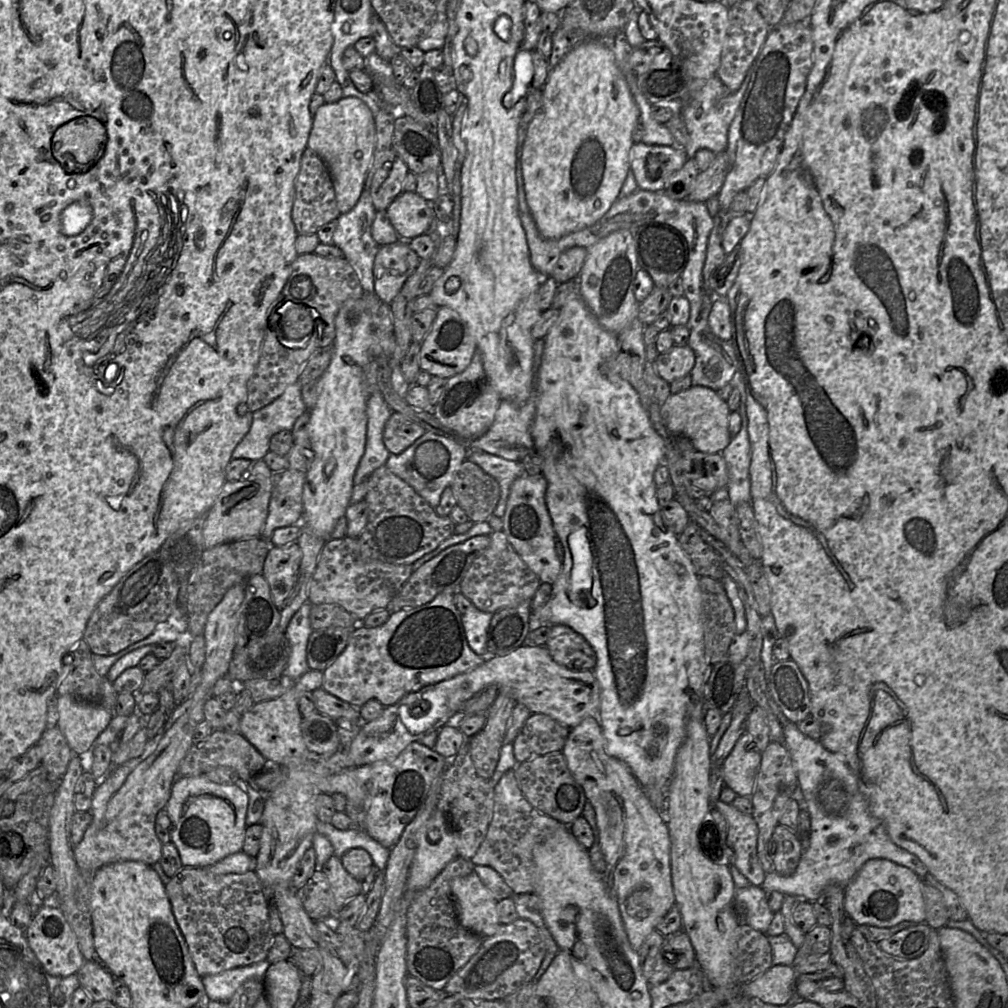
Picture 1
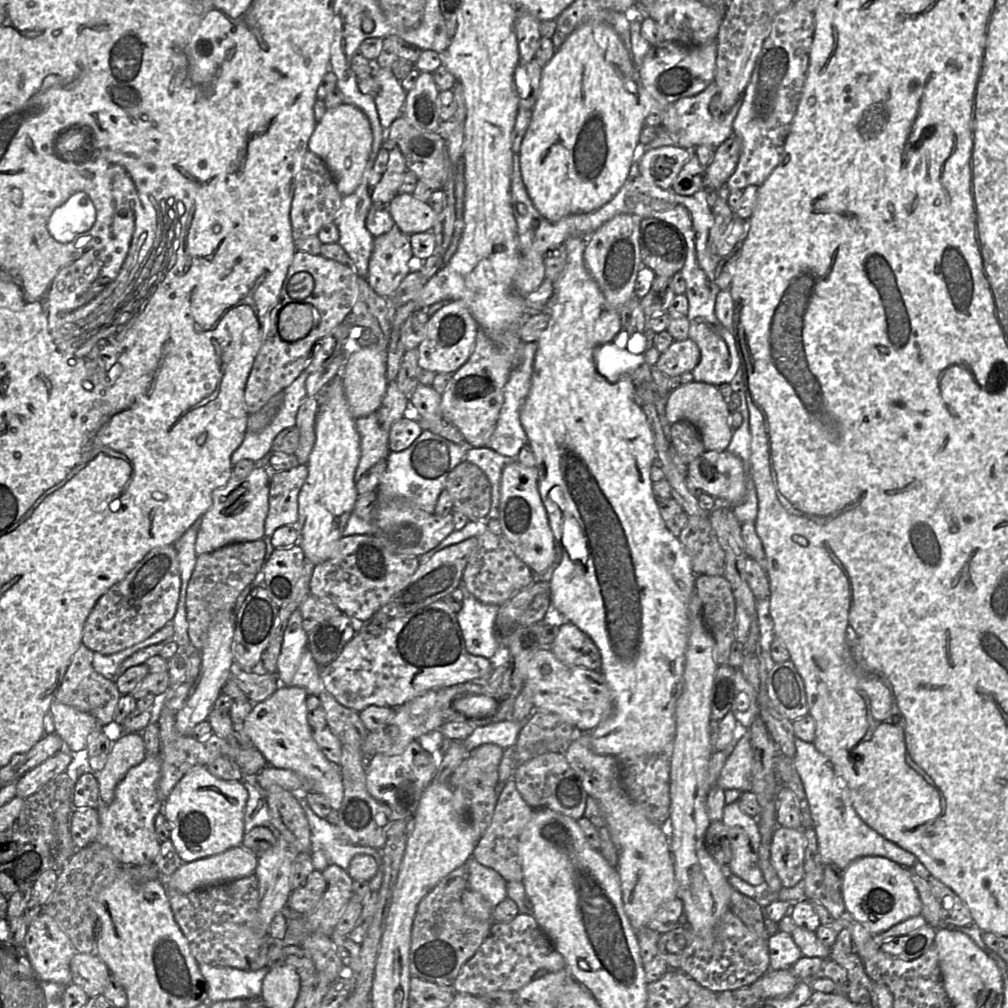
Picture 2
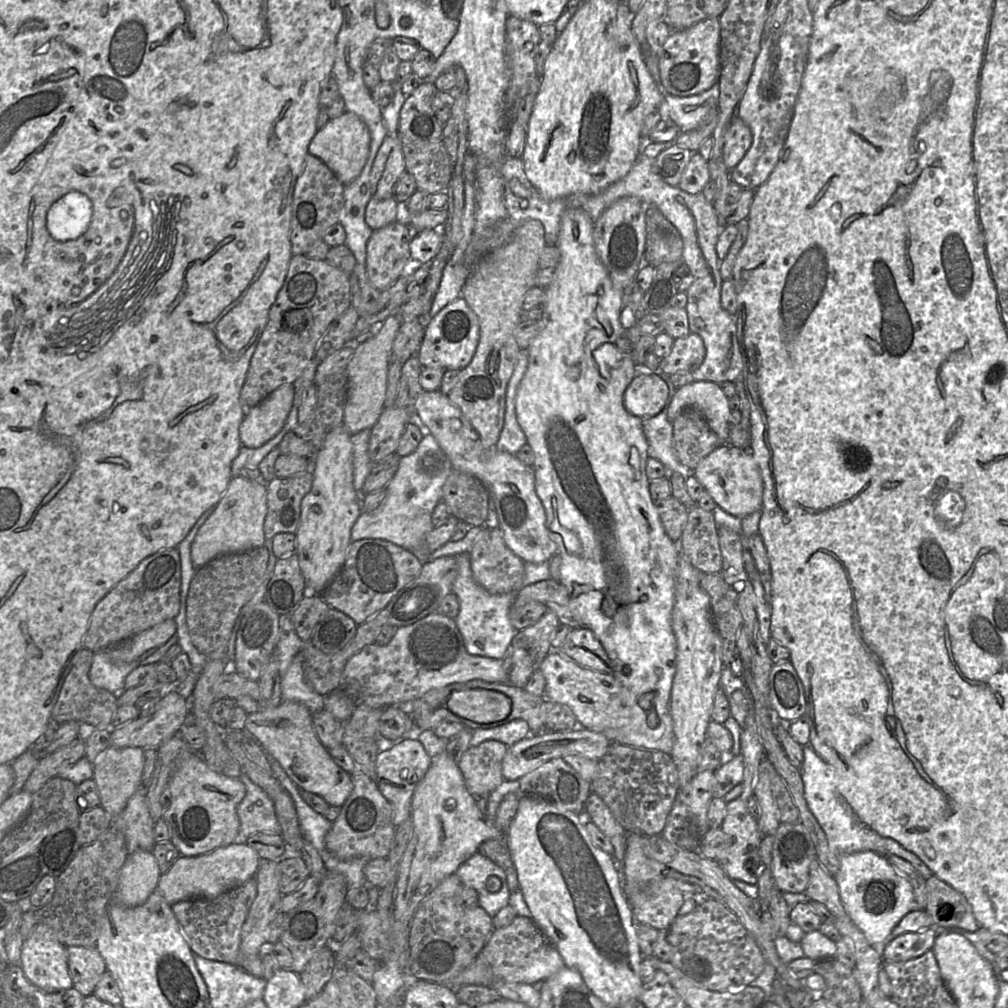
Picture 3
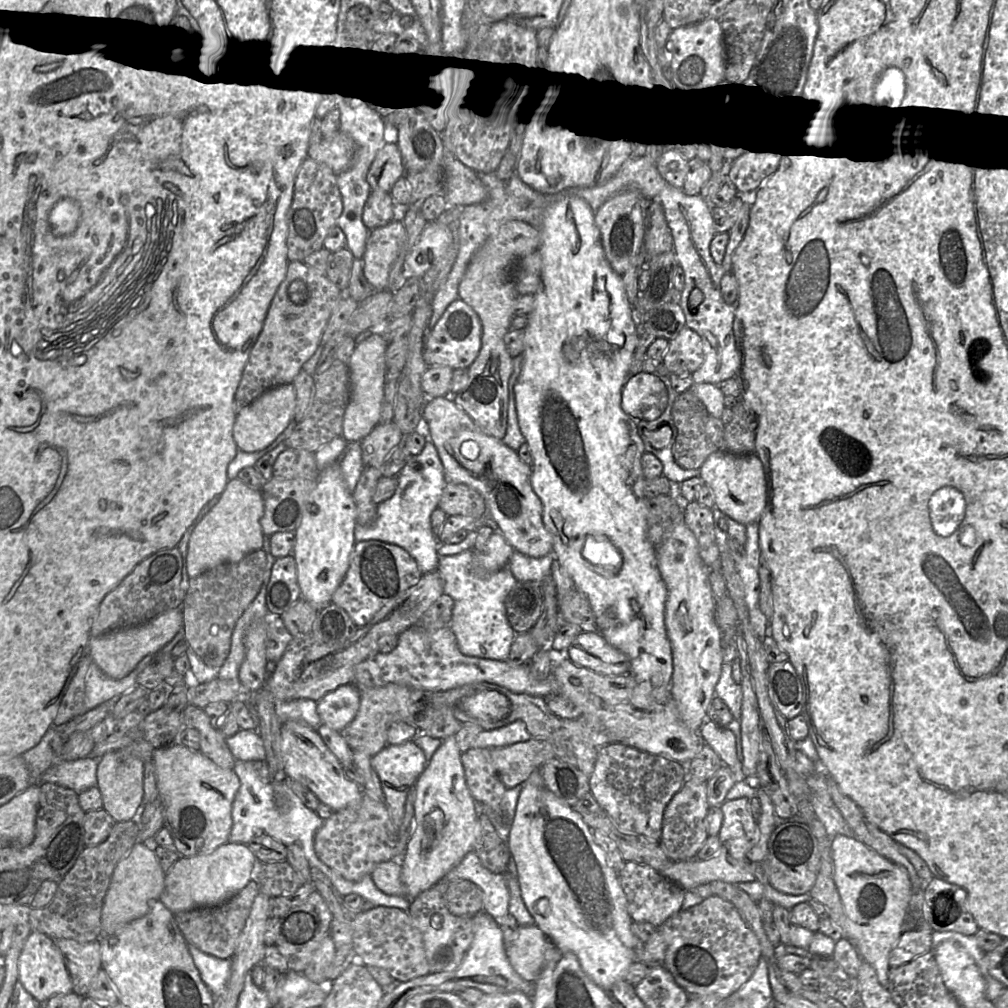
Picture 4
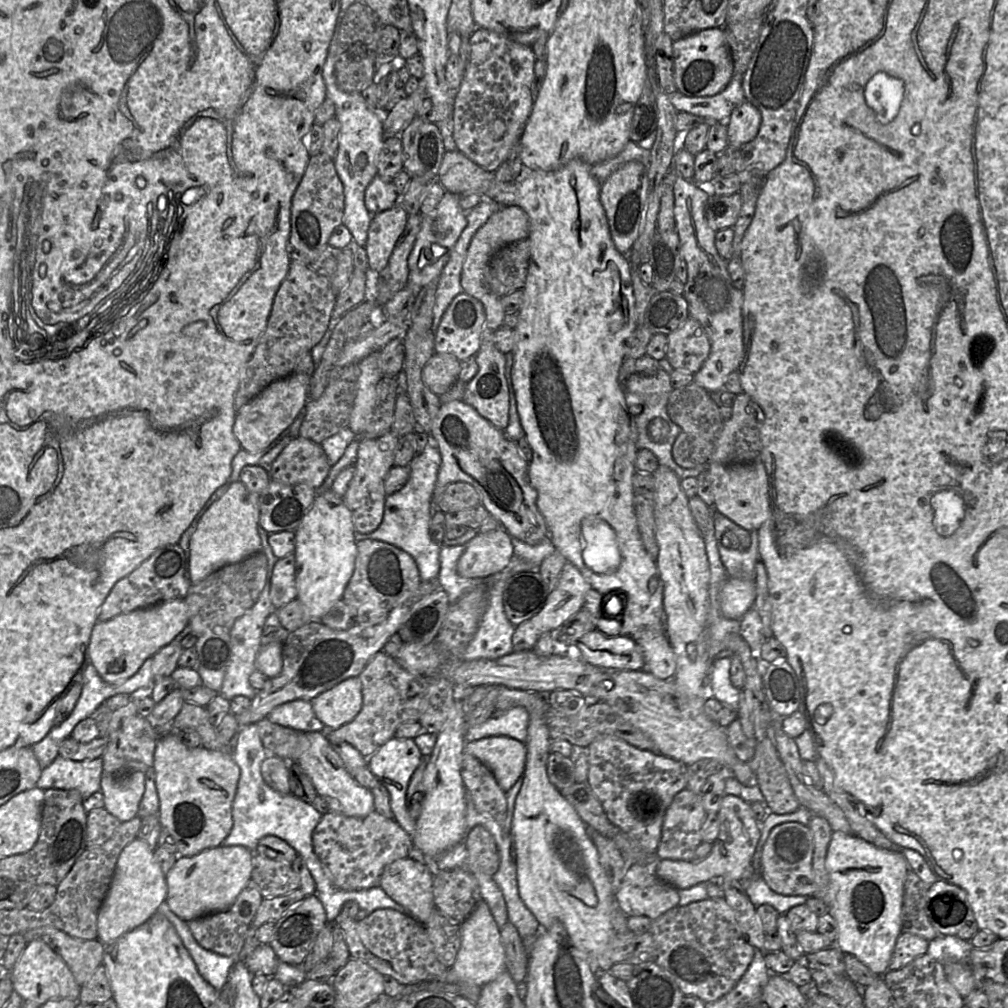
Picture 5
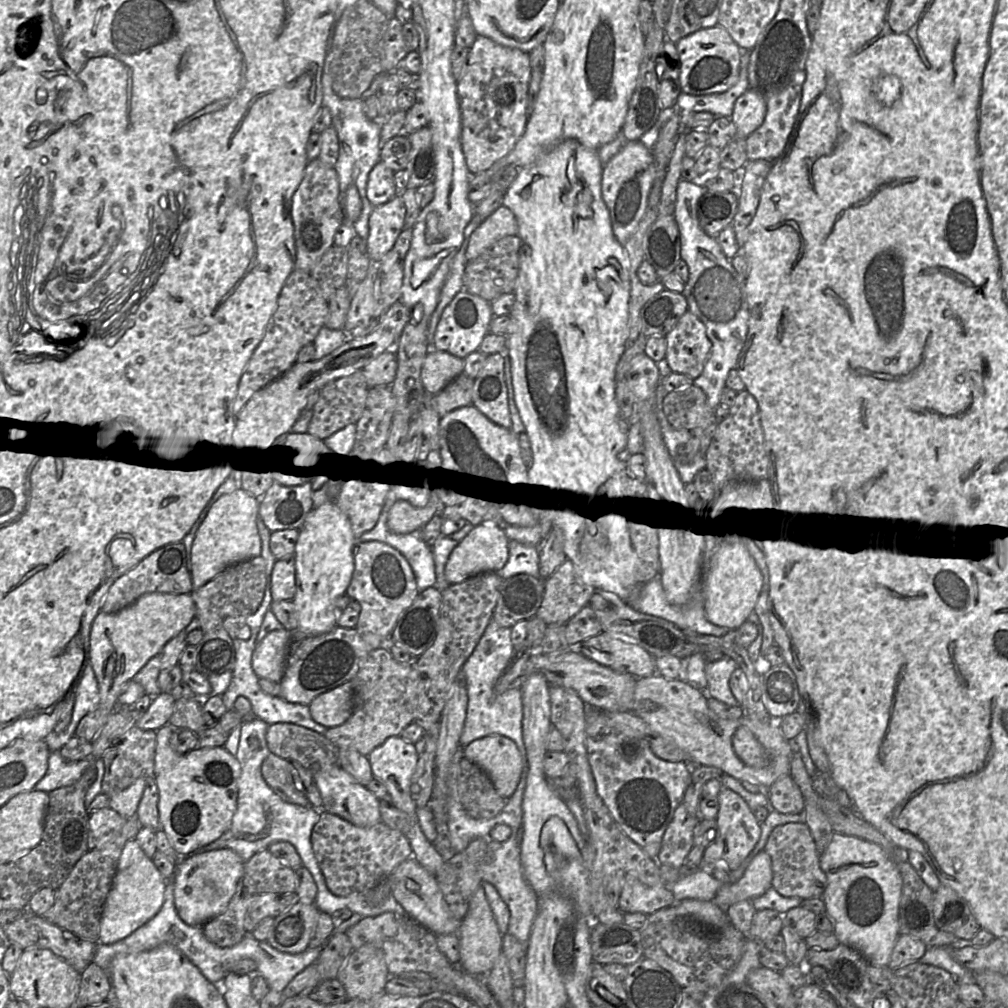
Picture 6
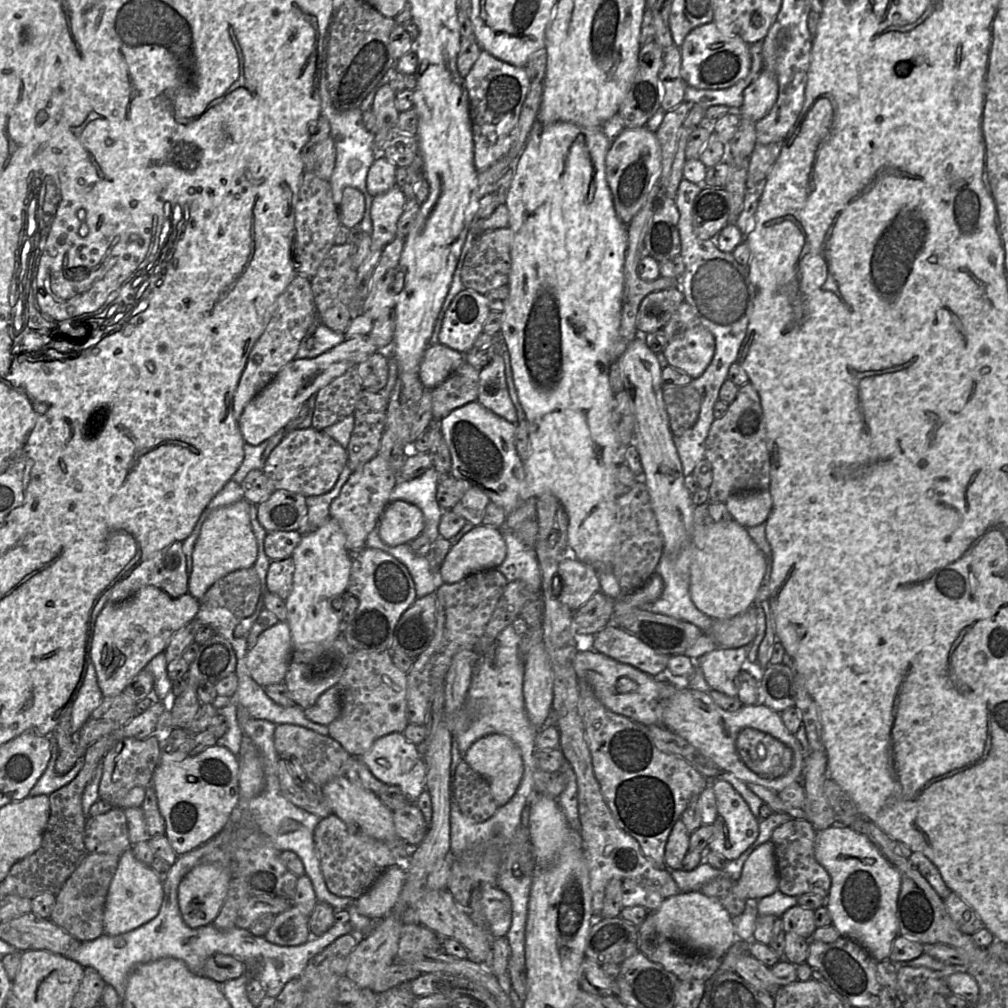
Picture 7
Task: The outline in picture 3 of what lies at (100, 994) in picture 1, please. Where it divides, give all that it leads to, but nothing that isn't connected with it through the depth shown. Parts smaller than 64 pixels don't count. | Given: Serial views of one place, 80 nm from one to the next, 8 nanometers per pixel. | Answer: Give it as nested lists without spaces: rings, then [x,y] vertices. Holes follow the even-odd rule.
[[[67,947],[68,969],[73,987],[84,997],[93,995],[94,990],[107,972],[106,964],[96,947]]]

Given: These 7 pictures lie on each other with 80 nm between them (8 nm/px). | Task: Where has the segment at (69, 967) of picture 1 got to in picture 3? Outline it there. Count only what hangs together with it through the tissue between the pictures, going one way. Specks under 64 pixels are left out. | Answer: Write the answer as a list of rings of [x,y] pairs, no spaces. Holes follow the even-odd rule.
[[[37,923],[24,940],[20,966],[29,982],[44,992],[56,994],[73,987],[67,947],[45,924]]]

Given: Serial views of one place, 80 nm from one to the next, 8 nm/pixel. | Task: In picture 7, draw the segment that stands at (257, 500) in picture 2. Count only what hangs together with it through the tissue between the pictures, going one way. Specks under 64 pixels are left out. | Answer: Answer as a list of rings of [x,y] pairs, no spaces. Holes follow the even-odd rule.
[[[242,499],[213,510],[204,521],[192,552],[192,571],[189,574],[188,593],[200,600],[220,578],[240,569],[254,566],[258,557],[257,540],[250,521],[251,503]]]

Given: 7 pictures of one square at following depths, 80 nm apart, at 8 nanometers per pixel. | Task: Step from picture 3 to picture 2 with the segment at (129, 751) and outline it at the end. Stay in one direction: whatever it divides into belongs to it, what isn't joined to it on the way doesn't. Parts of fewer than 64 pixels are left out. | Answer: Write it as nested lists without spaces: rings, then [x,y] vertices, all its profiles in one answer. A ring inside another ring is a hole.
[[[122,733],[116,737],[104,768],[96,773],[102,803],[108,805],[113,801],[116,786],[145,757],[142,733]]]

